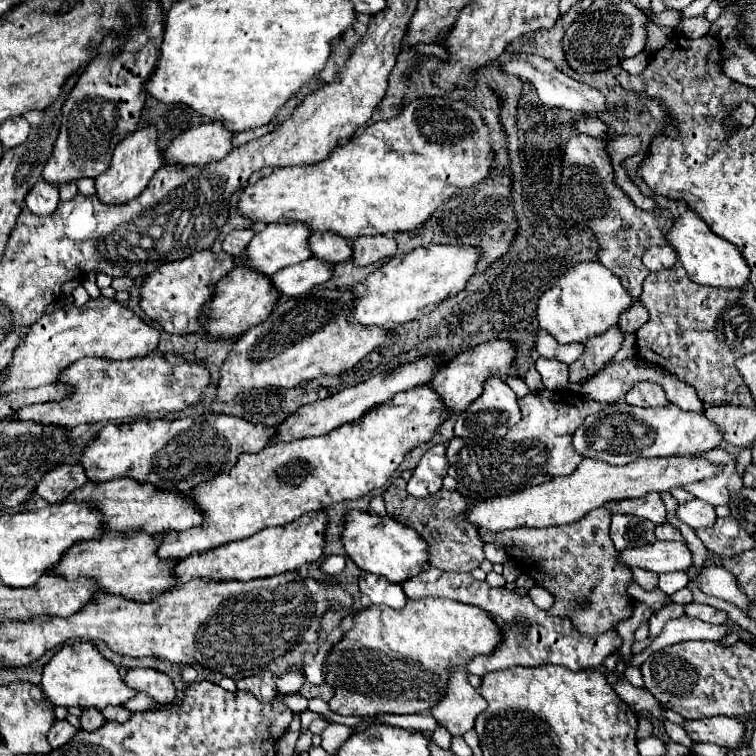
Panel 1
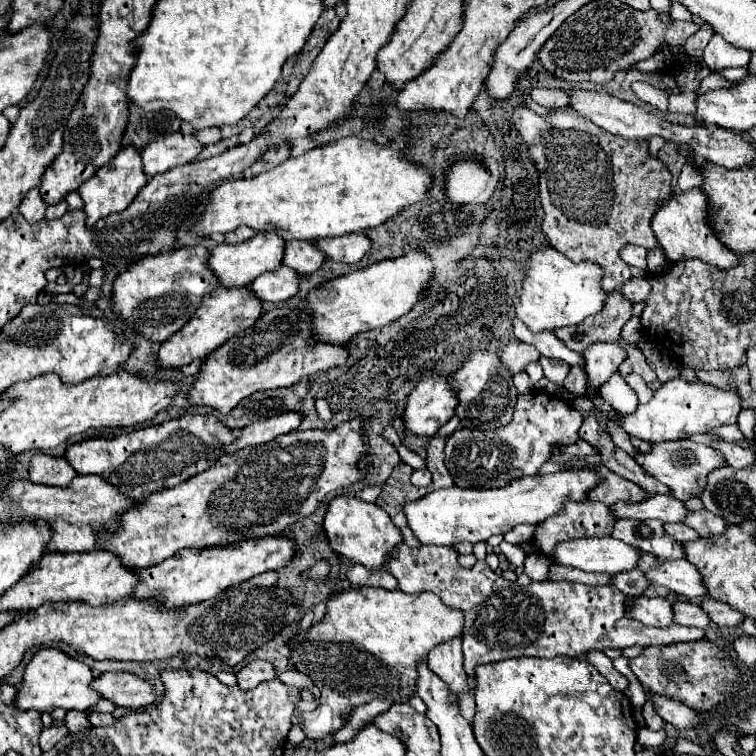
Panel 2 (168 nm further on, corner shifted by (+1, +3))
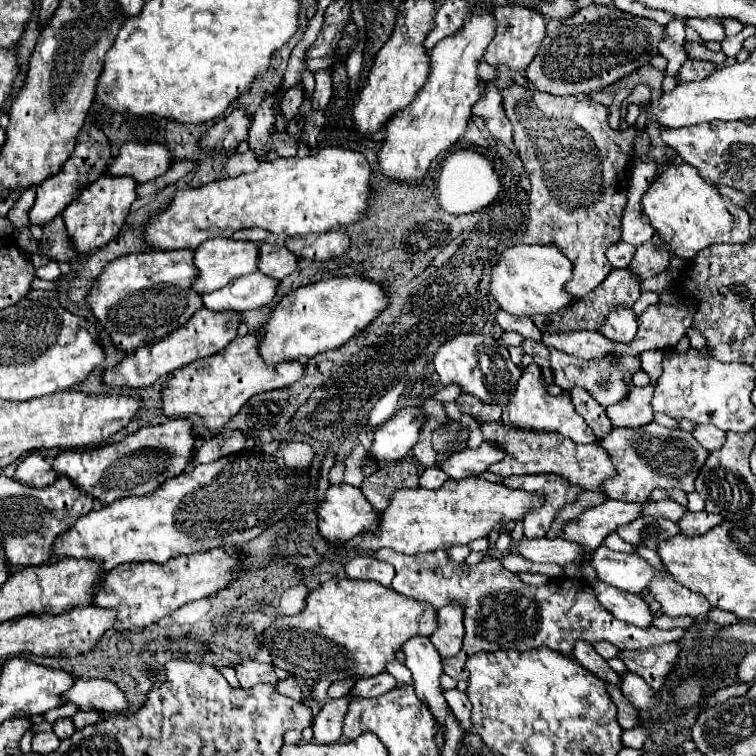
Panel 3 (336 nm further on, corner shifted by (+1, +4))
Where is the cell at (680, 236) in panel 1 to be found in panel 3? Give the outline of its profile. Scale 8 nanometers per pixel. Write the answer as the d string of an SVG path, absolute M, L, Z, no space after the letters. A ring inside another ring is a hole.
M667 161L665 169L659 171L647 187L641 205L657 233L669 243L671 251L683 259L693 259L701 249L717 243L747 243L751 239L749 213L723 199L717 187L699 177L687 163Z

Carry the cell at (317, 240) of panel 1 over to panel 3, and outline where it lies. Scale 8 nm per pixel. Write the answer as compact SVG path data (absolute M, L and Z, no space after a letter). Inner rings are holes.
M261 243L259 245L259 261L257 271L271 277L271 279L283 279L289 273L293 273L297 267L297 257L285 249L285 245L273 245L273 243Z

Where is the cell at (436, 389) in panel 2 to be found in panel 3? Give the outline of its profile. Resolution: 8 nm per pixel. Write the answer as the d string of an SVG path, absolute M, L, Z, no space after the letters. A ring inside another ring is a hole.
M405 407L393 415L387 423L375 429L373 445L369 449L371 461L401 461L419 439L423 413L417 407Z

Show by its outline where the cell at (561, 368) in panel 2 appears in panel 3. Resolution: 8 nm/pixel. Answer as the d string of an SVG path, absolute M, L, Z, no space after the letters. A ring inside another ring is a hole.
M523 339L523 345L521 349L531 355L531 357L545 357L549 359L551 363L551 369L553 369L553 377L555 377L555 385L559 385L563 391L569 391L573 387L581 387L585 389L601 407L607 407L607 405L615 405L619 401L623 401L629 391L631 391L631 385L633 385L633 375L641 371L641 359L639 357L631 357L631 355L607 355L607 357L601 357L601 359L589 359L589 361L583 361L583 359L577 359L577 357L571 357L563 351L557 351L557 349L551 349L543 343L535 343L531 339Z

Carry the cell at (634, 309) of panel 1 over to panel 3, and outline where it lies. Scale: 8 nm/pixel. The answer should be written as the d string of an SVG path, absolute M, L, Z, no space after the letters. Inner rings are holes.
M663 241L659 245L655 243L641 243L637 245L637 251L631 259L631 271L637 273L641 279L649 279L669 267L671 251L669 245Z

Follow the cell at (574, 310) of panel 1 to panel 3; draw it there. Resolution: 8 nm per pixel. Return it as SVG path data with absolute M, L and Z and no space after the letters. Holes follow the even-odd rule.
M513 245L505 249L493 267L489 293L495 297L495 301L501 305L503 311L531 317L535 313L555 313L571 303L575 303L575 297L571 297L563 285L571 279L573 265L569 259L555 247L555 245Z

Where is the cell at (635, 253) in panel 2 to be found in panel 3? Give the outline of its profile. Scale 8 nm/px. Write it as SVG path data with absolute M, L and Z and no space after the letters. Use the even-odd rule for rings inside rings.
M617 241L615 245L611 245L607 249L607 261L611 263L613 269L627 267L629 261L633 259L633 255L635 255L635 247L629 243L623 243L623 241Z

